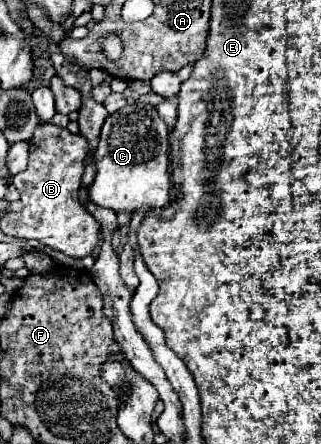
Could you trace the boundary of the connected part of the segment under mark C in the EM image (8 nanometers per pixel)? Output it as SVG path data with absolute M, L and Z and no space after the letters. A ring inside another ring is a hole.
M125 105L103 123L99 147L95 153L97 177L89 187L91 201L113 209L115 213L133 213L139 209L163 209L171 203L169 177L169 131L159 113L147 105Z

